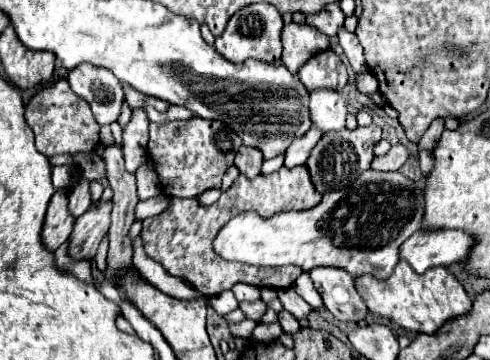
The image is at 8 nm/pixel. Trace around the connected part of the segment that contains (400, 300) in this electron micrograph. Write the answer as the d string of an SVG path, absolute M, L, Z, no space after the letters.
M398 262L388 280L376 280L372 276L356 278L356 290L364 298L370 312L392 320L410 332L434 334L444 322L450 322L472 310L470 296L444 266L434 266L424 274L416 274L408 262Z

